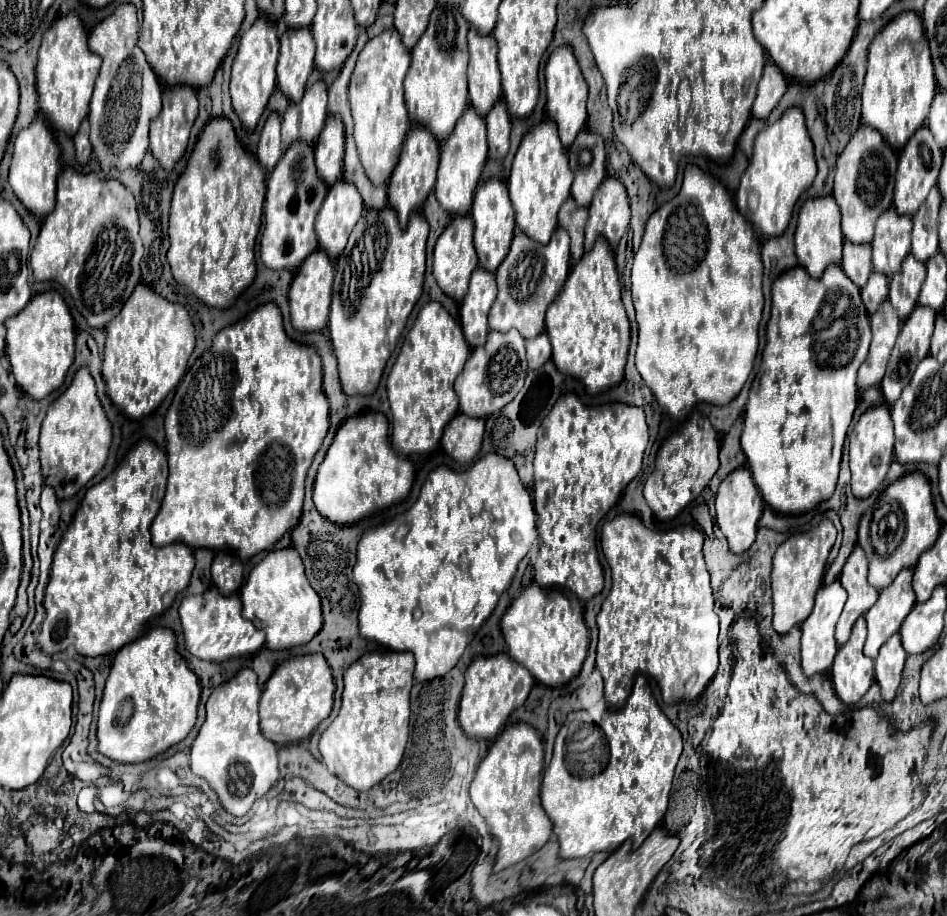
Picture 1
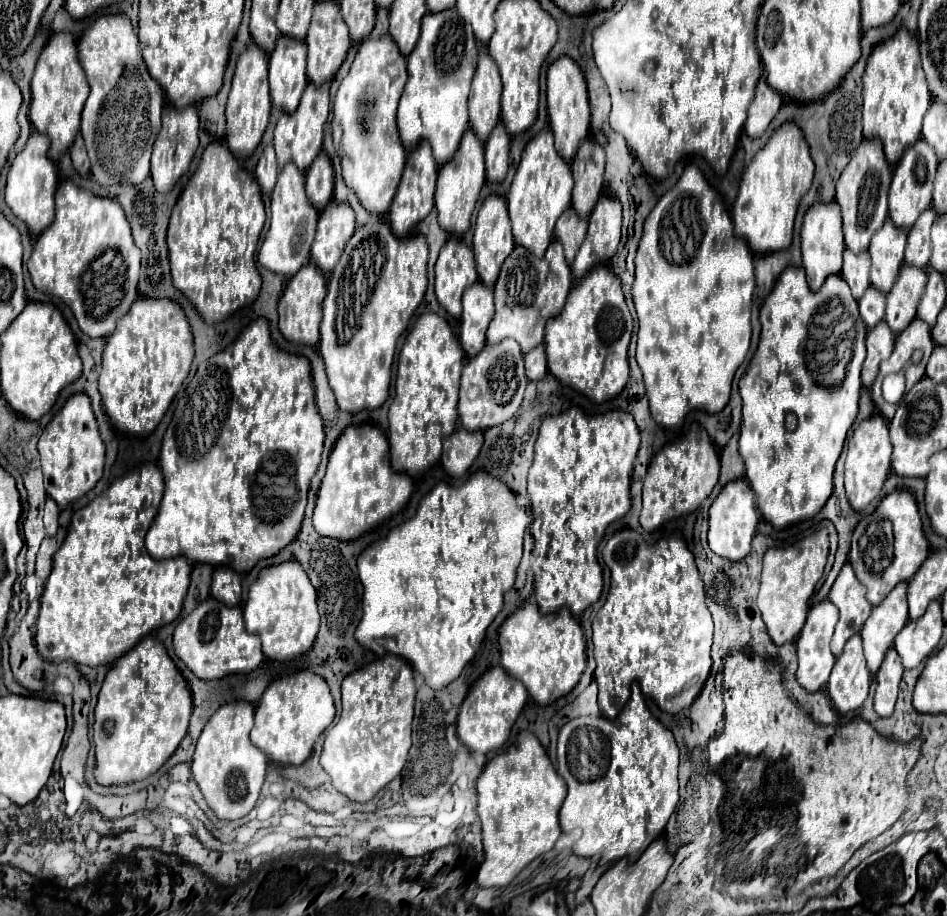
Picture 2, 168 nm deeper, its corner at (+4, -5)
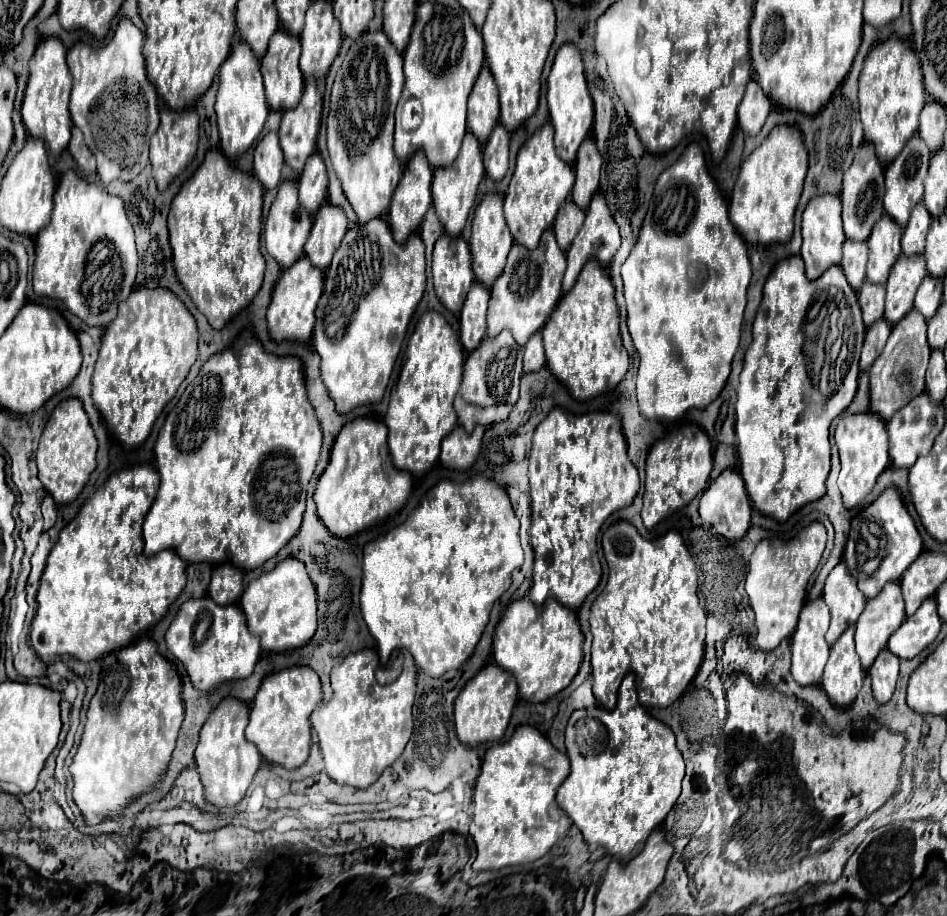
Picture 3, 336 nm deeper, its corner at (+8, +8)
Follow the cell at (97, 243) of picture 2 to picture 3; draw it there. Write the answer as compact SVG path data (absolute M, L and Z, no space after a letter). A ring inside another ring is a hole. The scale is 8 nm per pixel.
M68 169L54 193L52 219L36 235L34 291L64 301L86 325L106 327L114 321L118 303L126 301L134 289L136 265L134 229L126 217L124 201Z

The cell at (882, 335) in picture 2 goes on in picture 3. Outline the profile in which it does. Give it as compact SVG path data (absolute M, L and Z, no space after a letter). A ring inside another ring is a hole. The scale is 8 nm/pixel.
M878 319L872 327L868 327L862 355L860 355L860 369L870 369L870 365L878 357L878 353L884 349L890 329L892 329L892 325L886 319Z

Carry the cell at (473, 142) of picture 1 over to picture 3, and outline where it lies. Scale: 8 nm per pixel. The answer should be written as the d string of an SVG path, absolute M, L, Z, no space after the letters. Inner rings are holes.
M466 133L462 147L460 147L460 155L456 157L456 161L448 167L438 167L434 169L434 179L432 179L432 199L434 199L434 209L436 215L440 219L440 223L444 225L446 233L456 237L462 233L466 221L468 221L468 213L474 205L476 199L476 191L478 185L484 177L484 165L482 165L482 147L478 143L478 139L472 133Z

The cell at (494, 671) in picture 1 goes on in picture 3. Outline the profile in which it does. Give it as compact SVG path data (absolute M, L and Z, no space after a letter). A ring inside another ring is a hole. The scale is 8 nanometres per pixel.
M488 663L476 677L472 677L466 687L456 697L454 705L454 723L458 739L466 745L476 745L484 741L498 741L502 739L512 709L518 699L518 683L516 677L504 669L500 669L496 663Z

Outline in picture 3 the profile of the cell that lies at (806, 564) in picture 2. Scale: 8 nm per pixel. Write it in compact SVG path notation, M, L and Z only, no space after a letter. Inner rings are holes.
M810 523L796 537L788 541L762 539L752 553L750 569L746 577L746 593L756 615L758 645L764 651L778 647L782 639L794 633L800 609L806 599L806 587L810 575L816 571L826 547L826 527L822 523Z

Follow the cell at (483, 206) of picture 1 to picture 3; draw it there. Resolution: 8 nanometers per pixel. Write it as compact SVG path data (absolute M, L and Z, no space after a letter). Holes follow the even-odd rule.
M486 193L482 201L476 205L474 221L472 221L472 237L470 237L470 251L472 251L472 267L476 281L482 281L482 285L490 287L498 273L502 273L502 265L506 263L506 257L510 253L510 247L514 245L514 239L510 235L510 229L506 225L504 213L502 213L502 201L504 197L498 193Z

